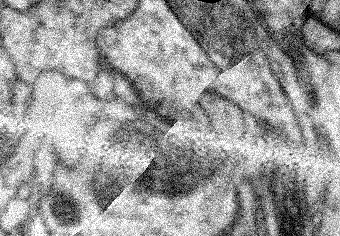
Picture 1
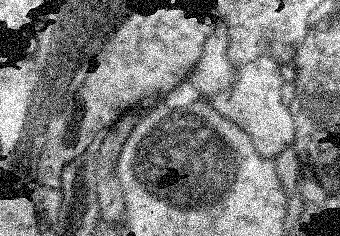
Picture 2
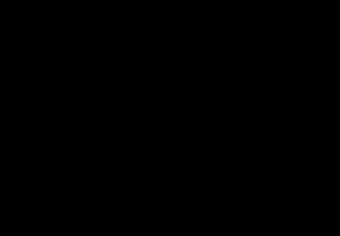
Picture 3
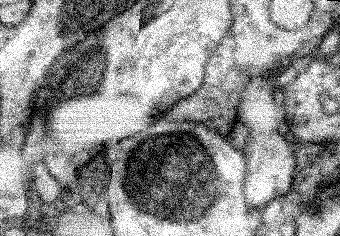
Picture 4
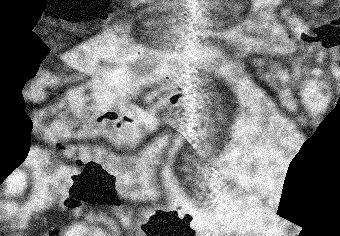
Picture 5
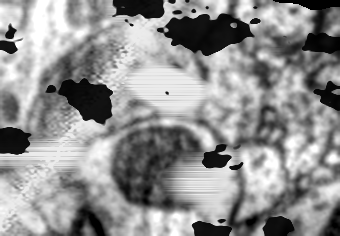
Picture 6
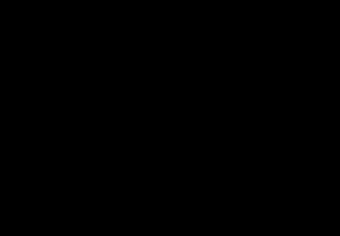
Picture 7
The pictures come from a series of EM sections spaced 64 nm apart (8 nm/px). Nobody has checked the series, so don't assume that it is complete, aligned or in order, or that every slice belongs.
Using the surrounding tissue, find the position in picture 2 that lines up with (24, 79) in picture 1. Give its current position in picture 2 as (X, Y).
(291, 64)

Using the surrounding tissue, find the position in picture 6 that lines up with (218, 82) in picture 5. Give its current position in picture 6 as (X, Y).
(123, 180)

